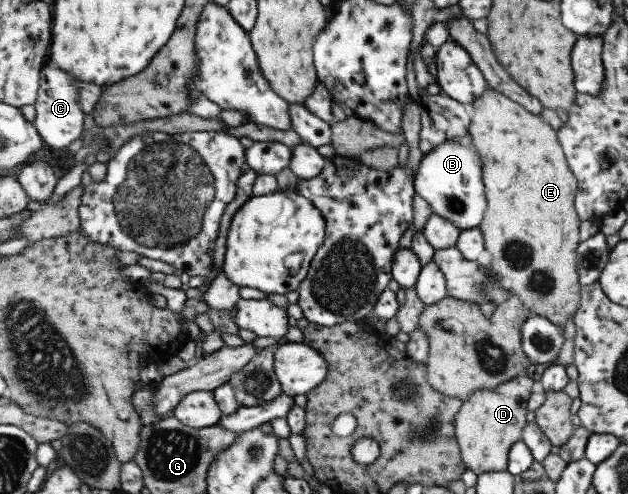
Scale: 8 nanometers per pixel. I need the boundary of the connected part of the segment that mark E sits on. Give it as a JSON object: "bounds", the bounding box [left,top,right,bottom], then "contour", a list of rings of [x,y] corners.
{"bounds":[467,88,579,329],"contour":[[[492,88],[486,89],[472,101],[473,113],[467,128],[474,149],[482,157],[486,169],[486,197],[490,197],[490,209],[486,221],[477,227],[483,237],[484,250],[490,257],[489,267],[506,288],[519,297],[530,315],[539,315],[564,329],[564,323],[576,311],[579,301],[576,249],[578,240],[578,216],[574,207],[576,180],[567,166],[555,131],[540,115],[526,111],[522,105],[510,101]]]}

